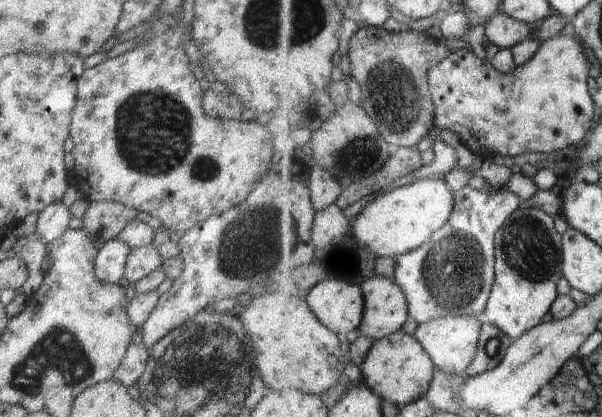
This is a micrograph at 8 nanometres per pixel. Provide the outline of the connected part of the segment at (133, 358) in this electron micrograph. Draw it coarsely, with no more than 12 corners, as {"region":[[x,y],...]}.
{"region":[[131,343],[113,379],[125,387],[146,372],[149,351]]}

